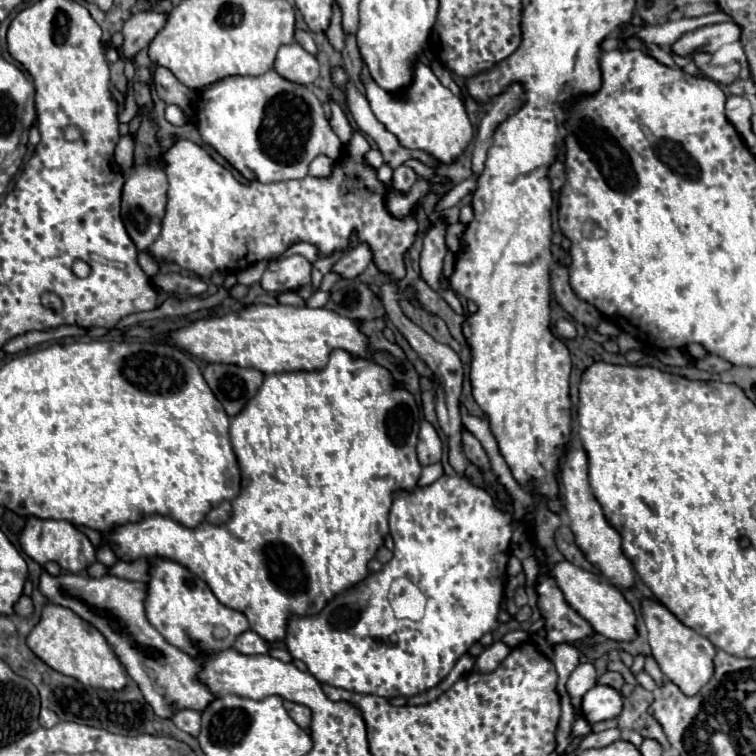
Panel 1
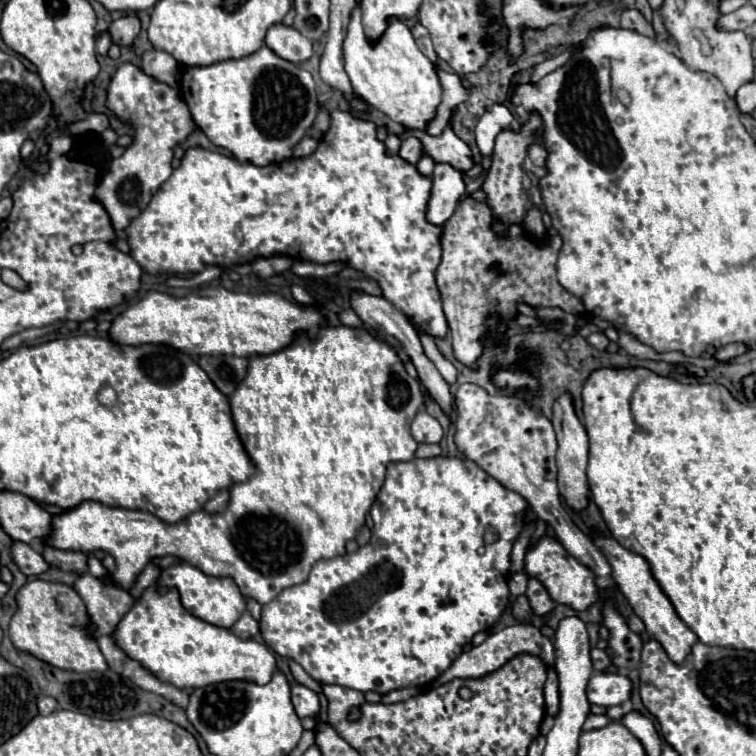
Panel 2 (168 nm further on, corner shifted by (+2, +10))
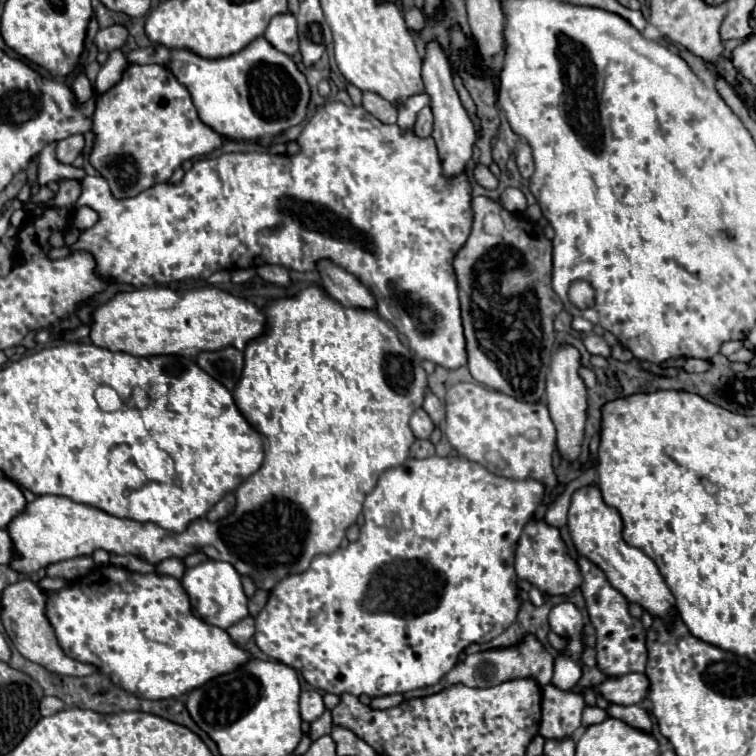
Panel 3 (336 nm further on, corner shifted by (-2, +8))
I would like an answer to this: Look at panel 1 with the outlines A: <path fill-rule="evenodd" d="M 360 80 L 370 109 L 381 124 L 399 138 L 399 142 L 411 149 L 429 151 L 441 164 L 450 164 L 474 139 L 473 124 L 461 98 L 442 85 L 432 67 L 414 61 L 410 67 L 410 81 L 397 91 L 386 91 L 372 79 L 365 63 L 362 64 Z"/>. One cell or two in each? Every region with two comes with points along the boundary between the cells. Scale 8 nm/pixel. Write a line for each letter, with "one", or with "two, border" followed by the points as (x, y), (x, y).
A: one

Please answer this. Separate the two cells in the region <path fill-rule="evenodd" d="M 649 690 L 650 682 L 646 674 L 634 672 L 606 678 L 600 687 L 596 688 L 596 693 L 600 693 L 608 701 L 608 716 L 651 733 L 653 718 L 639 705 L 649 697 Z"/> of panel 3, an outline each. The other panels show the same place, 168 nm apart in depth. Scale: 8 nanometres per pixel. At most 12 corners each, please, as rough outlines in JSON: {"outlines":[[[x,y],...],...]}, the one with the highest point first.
{"outlines":[[[645,673],[608,677],[596,693],[631,705],[649,697]],[[609,703],[606,713],[651,733],[653,718],[640,705]]]}

